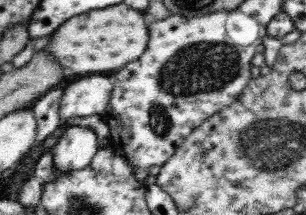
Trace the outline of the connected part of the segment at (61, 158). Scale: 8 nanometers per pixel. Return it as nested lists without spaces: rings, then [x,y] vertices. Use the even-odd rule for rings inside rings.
[[[67,126],[53,147],[54,161],[60,172],[80,171],[91,164],[98,152],[98,134],[90,126]]]

